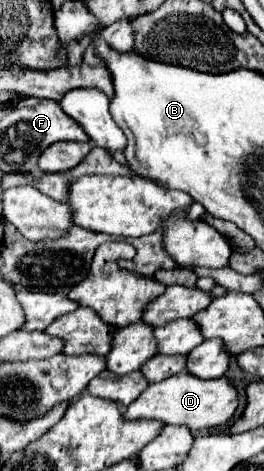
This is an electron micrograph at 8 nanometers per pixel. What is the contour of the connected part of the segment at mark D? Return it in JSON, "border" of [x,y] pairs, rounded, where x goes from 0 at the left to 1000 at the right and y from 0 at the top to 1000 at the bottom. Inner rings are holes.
{"border":[[[720,790],[659,794],[614,811],[568,815],[470,875],[477,892],[523,892],[523,887],[591,887],[621,900],[674,900],[712,904],[720,913],[758,909],[803,909],[856,900],[894,866],[902,866],[902,832],[864,798],[818,803],[818,807],[758,807],[750,798],[727,798]]]}

